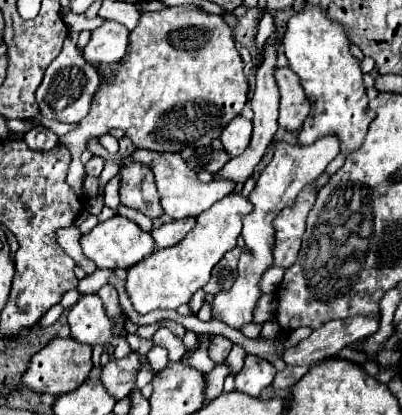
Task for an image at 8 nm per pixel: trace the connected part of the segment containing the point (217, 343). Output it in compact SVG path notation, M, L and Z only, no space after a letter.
M215 335L211 339L211 345L209 345L209 357L215 361L215 363L223 363L231 351L233 343L229 339L225 339L223 335Z

